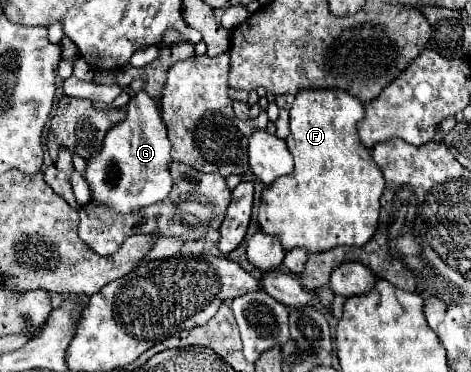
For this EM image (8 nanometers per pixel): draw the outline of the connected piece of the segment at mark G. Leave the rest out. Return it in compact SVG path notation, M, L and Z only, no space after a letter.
M145 91L135 93L127 105L125 121L107 131L101 153L87 161L87 183L91 185L93 205L129 213L167 199L173 185L169 175L169 153L171 143L161 119L161 109Z

